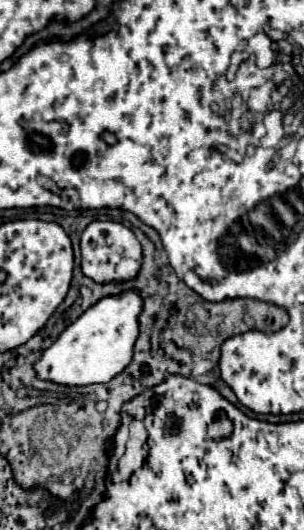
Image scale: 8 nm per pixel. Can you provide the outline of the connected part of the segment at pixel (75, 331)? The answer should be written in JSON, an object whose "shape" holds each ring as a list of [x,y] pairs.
{"shape":[[[125,292],[121,296],[107,296],[85,310],[63,334],[49,346],[35,364],[37,376],[63,386],[85,386],[109,382],[125,370],[133,356],[133,344],[139,334],[137,316],[143,306],[141,292]]]}

